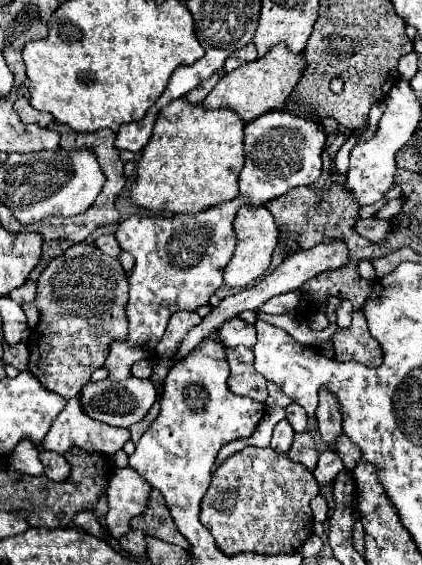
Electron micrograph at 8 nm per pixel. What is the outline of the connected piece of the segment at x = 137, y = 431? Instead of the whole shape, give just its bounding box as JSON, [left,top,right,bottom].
[129,400,159,442]

